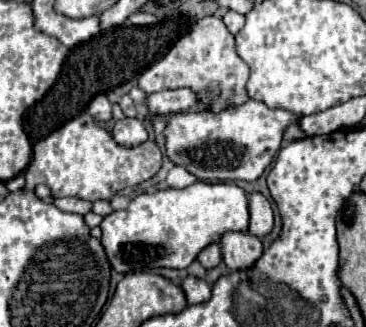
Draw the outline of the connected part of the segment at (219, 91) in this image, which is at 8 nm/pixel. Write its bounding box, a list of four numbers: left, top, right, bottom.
[139,16,249,110]

